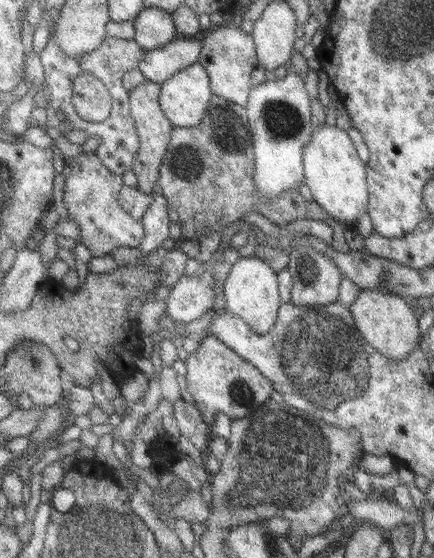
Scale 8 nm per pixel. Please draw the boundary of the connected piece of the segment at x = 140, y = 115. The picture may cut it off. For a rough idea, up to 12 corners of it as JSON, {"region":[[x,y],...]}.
{"region":[[161,86],[130,93],[141,140],[132,171],[137,189],[155,192],[172,125],[160,108]]}

